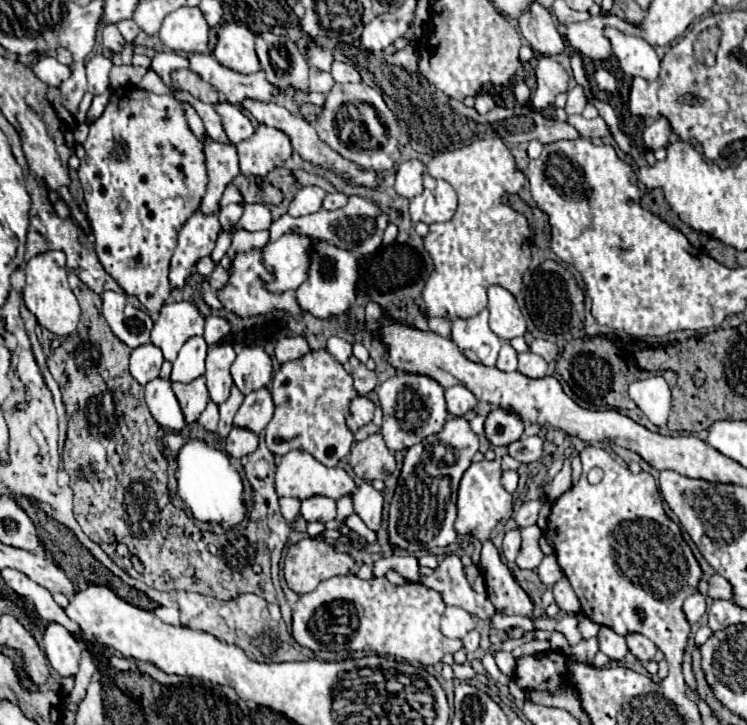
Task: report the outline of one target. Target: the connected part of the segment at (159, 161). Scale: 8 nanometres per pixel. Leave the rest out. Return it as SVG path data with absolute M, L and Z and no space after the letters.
M125 85L111 93L103 115L89 125L89 137L83 147L85 157L79 165L79 181L95 235L97 257L127 295L135 295L147 311L159 313L171 293L167 275L171 255L177 247L177 235L199 209L207 189L203 141L189 129L183 105L175 97Z

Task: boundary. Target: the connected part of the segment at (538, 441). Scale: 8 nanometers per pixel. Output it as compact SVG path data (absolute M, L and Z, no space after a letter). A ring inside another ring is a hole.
M523 437L523 439L507 445L507 453L521 463L537 461L541 457L541 451L543 451L543 439L541 437Z

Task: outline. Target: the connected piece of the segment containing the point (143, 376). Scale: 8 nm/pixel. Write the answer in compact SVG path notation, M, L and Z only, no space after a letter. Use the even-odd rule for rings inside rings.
M145 343L131 351L131 375L141 383L147 385L149 379L159 375L163 363L163 353L153 343Z

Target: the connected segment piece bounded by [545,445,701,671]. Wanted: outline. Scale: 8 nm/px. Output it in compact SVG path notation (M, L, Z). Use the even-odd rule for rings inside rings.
M589 445L579 453L579 457L583 463L579 483L551 503L551 513L547 517L545 537L555 549L557 563L569 579L573 591L577 593L583 613L591 621L595 621L597 625L611 627L617 635L645 635L665 653L669 671L681 669L683 651L689 637L689 623L681 611L681 605L689 595L697 591L701 567L693 557L689 545L683 541L679 525L665 515L657 483L649 473L641 471L639 475L633 475L627 467L611 459L611 455L601 447ZM593 467L601 467L605 471L603 481L599 485L587 483L587 473ZM635 609L643 611L645 621L639 621Z

